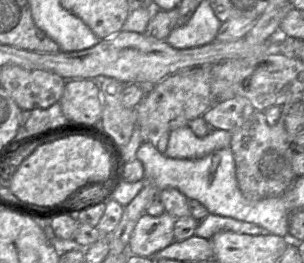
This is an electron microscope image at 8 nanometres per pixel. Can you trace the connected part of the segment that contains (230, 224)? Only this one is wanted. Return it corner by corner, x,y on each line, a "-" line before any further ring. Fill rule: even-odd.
209,213
202,221
199,221
195,235
211,241
212,237
221,231
232,231
252,236
270,234
266,229
256,224

